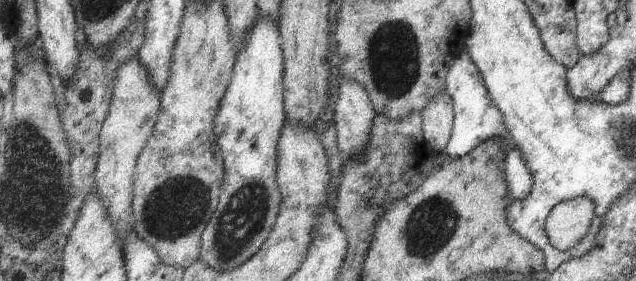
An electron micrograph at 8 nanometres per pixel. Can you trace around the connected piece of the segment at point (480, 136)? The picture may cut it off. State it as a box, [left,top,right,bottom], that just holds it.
[445,48,507,158]

